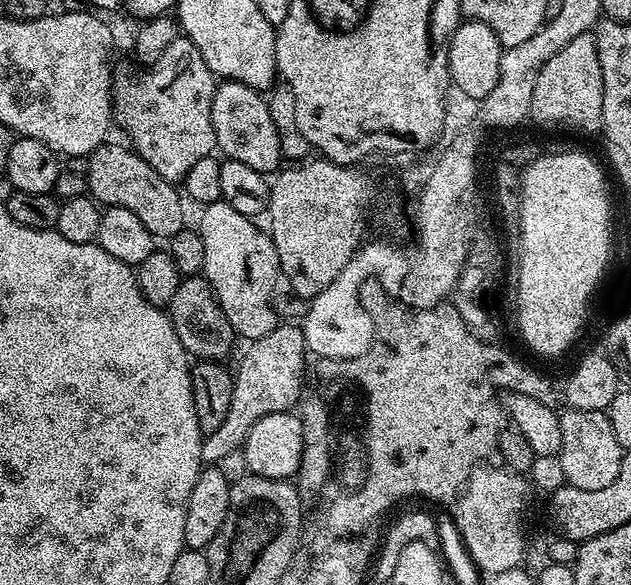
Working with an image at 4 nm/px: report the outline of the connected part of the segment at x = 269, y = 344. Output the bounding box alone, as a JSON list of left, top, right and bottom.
[202,323,306,465]

